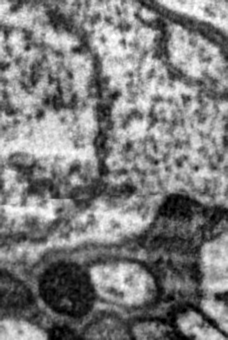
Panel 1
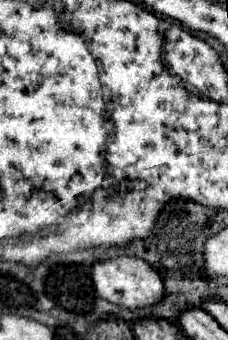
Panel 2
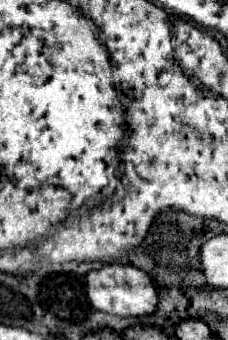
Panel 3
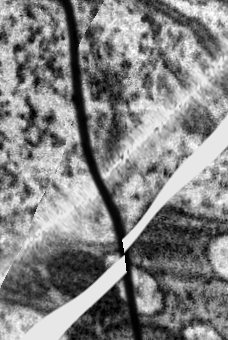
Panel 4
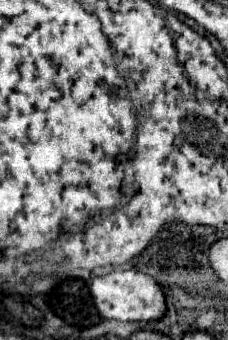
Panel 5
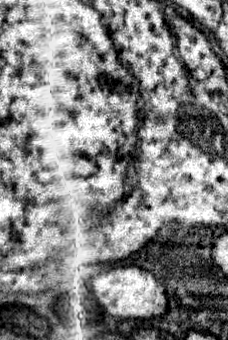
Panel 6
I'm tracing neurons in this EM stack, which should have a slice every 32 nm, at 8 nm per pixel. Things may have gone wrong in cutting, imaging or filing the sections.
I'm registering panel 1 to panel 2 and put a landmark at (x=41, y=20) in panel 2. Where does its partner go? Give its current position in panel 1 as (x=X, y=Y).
(x=41, y=15)

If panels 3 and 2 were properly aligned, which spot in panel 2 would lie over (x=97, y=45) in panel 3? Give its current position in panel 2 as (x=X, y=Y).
(x=87, y=50)

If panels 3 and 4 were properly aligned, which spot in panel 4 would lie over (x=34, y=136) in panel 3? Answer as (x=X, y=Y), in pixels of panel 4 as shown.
(x=34, y=140)

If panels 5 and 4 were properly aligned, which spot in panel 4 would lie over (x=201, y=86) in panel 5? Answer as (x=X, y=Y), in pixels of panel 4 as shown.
(x=186, y=78)

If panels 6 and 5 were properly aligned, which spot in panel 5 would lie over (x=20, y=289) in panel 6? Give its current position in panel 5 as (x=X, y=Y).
(x=19, y=282)

